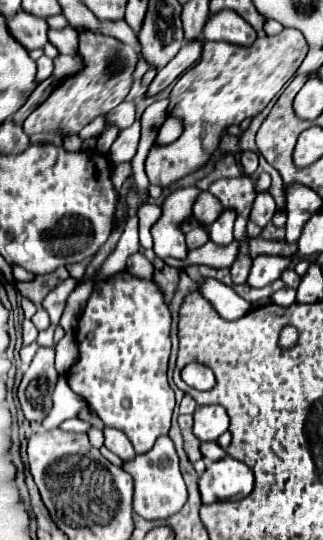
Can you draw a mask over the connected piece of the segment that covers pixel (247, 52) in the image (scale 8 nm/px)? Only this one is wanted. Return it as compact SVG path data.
M283 29L283 33L279 33L275 37L257 39L251 47L207 41L203 47L203 55L197 63L197 77L191 79L191 83L183 83L183 79L177 81L175 85L179 89L175 87L175 91L171 91L167 117L181 119L183 133L177 141L169 143L169 145L159 145L157 141L151 145L147 159L145 159L145 173L149 177L149 183L159 185L159 187L169 187L171 183L187 177L189 173L199 171L211 159L211 155L219 149L219 141L221 141L223 133L227 131L227 127L239 125L243 119L255 117L257 113L261 113L265 109L265 105L285 87L285 83L291 81L297 67L305 59L305 55L307 55L307 41L305 41L303 33L297 29Z

